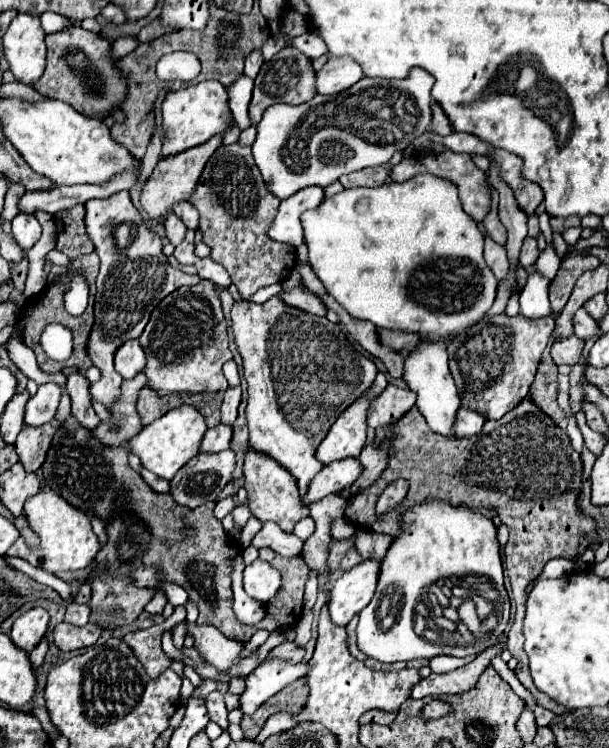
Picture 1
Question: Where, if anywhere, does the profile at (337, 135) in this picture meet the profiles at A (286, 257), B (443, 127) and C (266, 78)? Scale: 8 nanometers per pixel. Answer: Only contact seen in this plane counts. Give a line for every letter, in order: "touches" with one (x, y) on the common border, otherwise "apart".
A: touches (261, 176)
B: touches (430, 115)
C: touches (286, 103)

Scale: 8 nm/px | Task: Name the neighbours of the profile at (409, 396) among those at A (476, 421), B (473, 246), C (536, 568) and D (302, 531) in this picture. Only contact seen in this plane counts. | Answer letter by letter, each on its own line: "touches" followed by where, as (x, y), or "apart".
A: apart
B: touches (415, 394)
C: touches (397, 419)
D: apart

